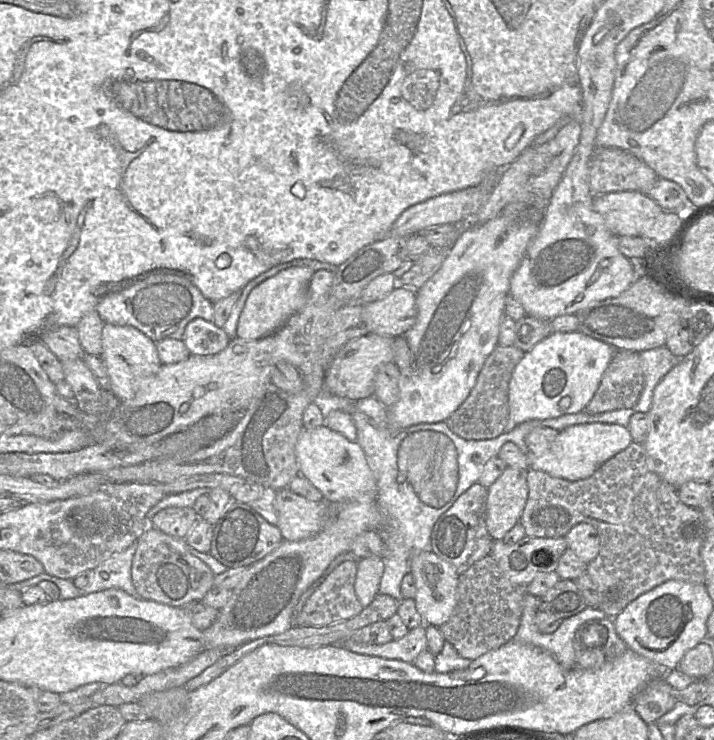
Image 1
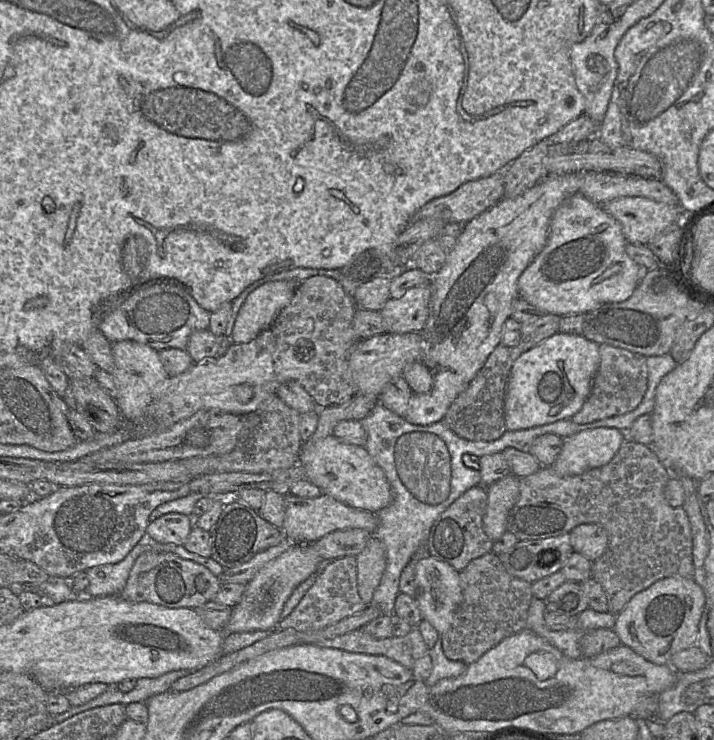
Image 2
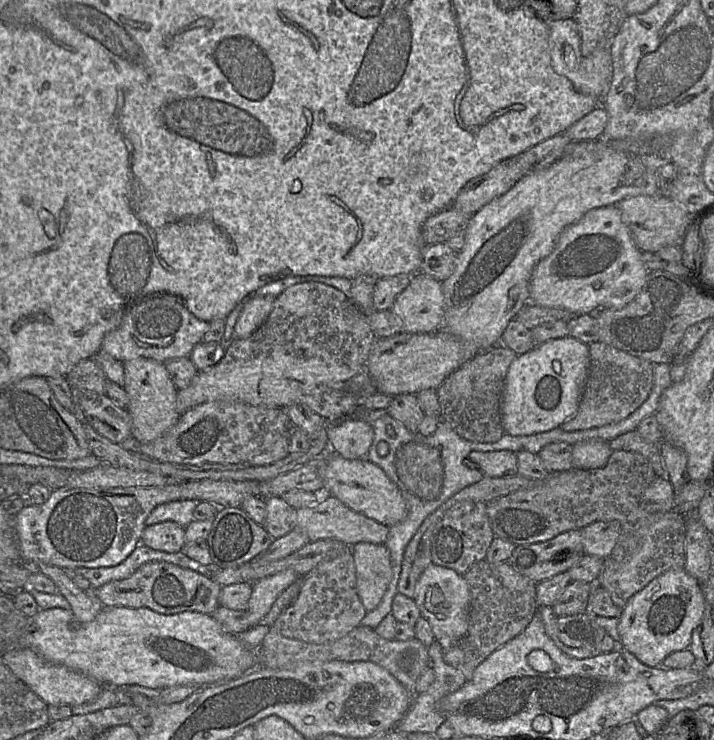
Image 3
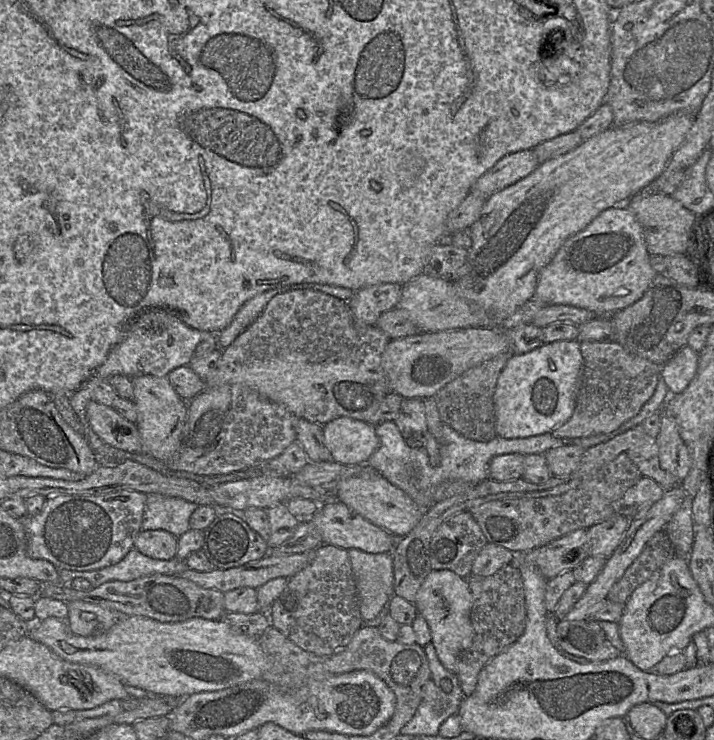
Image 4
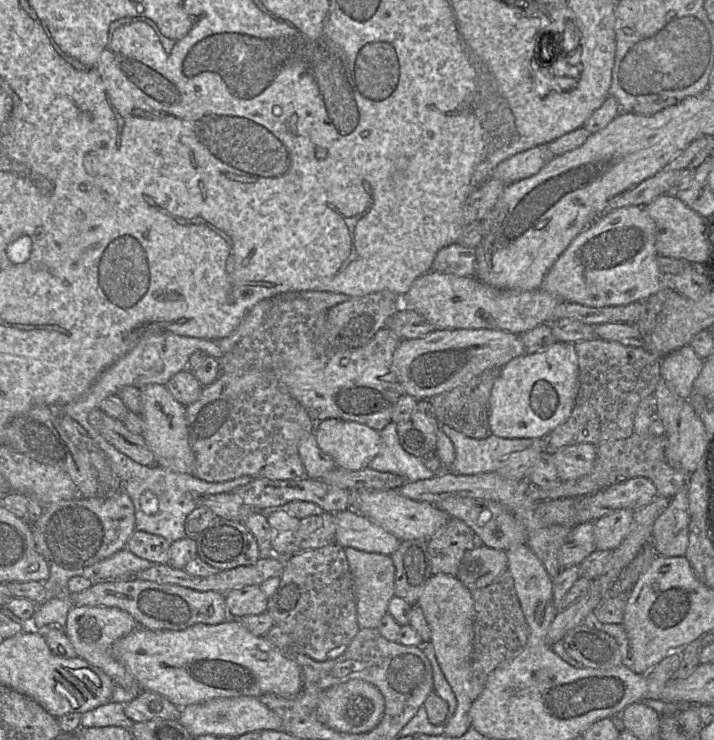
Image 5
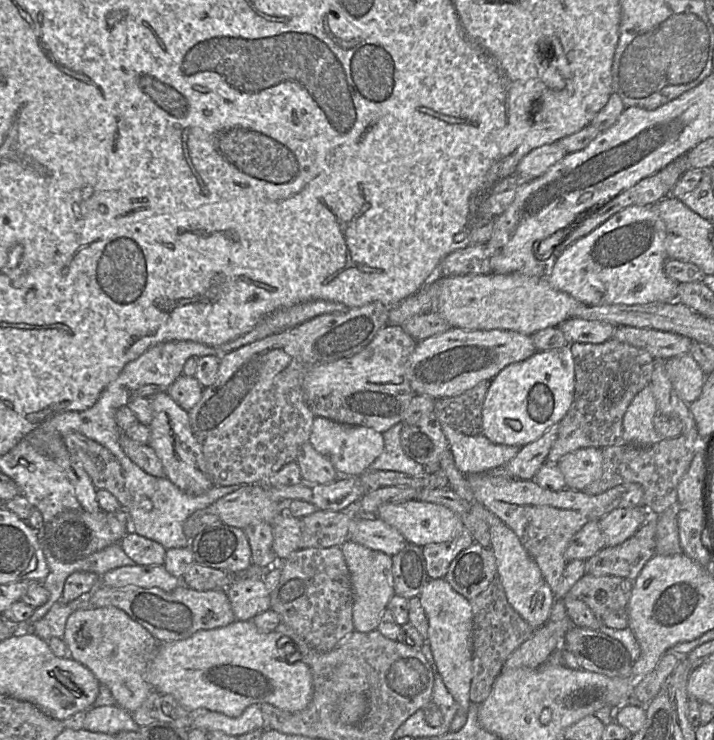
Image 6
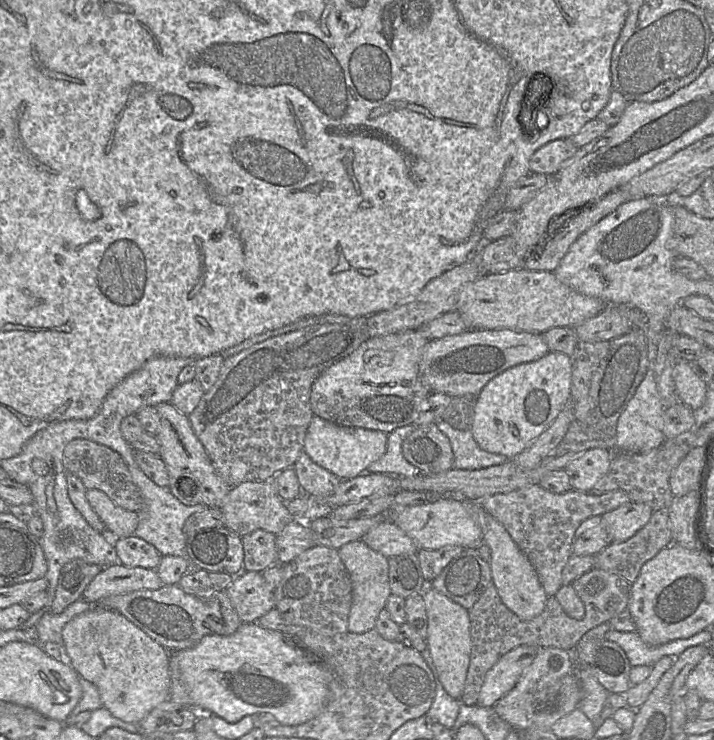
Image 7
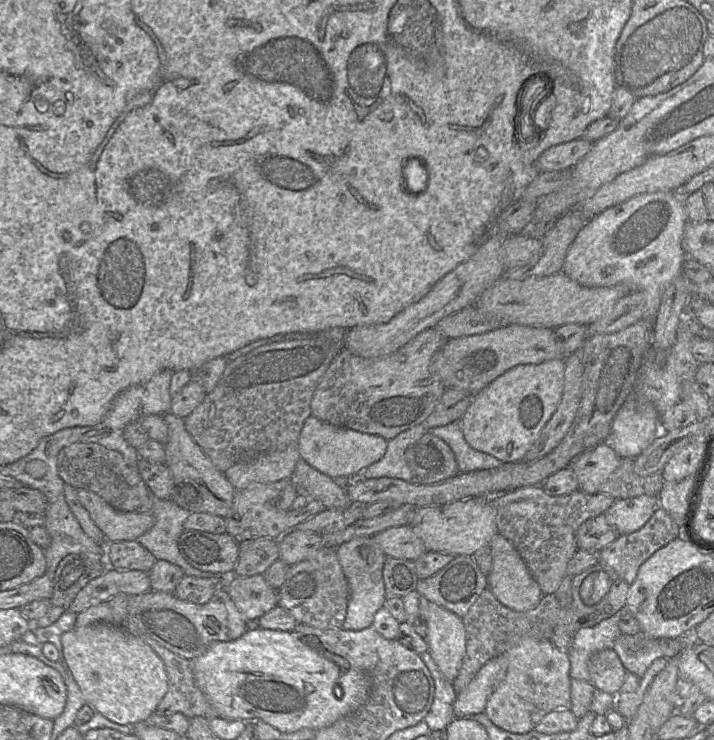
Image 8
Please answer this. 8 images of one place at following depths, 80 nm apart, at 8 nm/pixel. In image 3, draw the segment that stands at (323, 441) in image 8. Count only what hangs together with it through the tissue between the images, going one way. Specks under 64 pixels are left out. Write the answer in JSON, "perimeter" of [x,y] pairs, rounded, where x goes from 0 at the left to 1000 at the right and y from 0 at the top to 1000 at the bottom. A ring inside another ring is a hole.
{"perimeter":[[[483,565],[464,572],[459,578],[459,614],[468,612],[483,620],[507,620],[515,614],[524,584],[521,574],[508,568]]]}

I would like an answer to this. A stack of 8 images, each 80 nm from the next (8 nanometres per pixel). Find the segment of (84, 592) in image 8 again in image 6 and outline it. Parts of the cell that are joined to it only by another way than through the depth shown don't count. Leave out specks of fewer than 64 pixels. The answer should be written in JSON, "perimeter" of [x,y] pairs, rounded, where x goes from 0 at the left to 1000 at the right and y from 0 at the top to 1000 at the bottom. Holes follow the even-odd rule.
{"perimeter":[[[228,764],[172,765],[148,773],[139,782],[140,791],[169,795],[188,791],[199,795],[220,793],[239,799],[255,792],[255,780],[239,777]]]}

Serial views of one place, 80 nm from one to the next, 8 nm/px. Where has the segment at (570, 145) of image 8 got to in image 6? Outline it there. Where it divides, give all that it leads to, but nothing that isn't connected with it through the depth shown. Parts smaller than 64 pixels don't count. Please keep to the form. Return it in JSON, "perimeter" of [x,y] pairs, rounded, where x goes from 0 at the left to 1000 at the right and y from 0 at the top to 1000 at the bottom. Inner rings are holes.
{"perimeter":[[[779,192],[762,195],[737,208],[727,218],[721,234],[734,236],[744,243],[762,235],[793,208],[794,205]]]}

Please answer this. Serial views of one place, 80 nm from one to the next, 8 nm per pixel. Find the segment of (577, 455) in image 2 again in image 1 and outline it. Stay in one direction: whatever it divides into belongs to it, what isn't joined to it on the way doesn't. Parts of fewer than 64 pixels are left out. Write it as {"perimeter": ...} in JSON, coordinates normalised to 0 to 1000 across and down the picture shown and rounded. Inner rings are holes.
{"perimeter":[[[822,572],[797,576],[782,584],[769,605],[756,616],[738,612],[742,634],[773,645],[807,650],[826,645],[852,620],[878,605],[885,597],[878,577],[853,572]]]}

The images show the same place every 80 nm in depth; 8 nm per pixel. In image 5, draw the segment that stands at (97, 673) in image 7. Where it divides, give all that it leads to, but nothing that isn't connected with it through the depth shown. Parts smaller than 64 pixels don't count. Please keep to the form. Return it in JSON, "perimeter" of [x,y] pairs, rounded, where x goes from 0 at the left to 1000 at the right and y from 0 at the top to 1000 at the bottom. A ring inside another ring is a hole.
{"perimeter":[[[102,818],[94,832],[91,855],[105,877],[108,888],[140,903],[160,920],[161,926],[179,932],[182,936],[195,939],[200,931],[157,882],[160,869],[193,847],[196,846],[183,831],[171,823]]]}

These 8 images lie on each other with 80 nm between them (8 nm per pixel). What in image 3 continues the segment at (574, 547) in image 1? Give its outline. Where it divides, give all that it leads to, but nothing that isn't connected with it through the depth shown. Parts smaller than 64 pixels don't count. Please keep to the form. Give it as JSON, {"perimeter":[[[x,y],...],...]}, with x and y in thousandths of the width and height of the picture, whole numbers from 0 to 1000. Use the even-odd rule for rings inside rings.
{"perimeter":[[[863,704],[832,705],[814,716],[817,746],[842,755],[859,745],[868,724],[868,708]]]}

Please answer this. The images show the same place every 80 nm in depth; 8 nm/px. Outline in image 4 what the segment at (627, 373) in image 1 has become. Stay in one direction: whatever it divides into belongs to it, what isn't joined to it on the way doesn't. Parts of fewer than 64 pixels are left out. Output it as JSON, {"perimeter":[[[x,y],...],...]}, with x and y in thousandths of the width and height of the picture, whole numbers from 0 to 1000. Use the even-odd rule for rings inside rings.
{"perimeter":[[[814,461],[815,507],[801,562],[772,585],[779,592],[804,593],[861,582],[892,561],[915,534],[926,495],[888,480],[860,461]]]}

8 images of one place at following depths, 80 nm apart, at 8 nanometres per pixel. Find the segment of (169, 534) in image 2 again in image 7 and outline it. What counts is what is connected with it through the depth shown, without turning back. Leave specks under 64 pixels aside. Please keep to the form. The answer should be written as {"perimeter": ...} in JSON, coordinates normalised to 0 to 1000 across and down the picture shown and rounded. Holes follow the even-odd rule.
{"perimeter":[[[190,723],[160,728],[158,734],[168,762],[175,766],[217,770],[225,758],[227,750],[223,745]]]}

